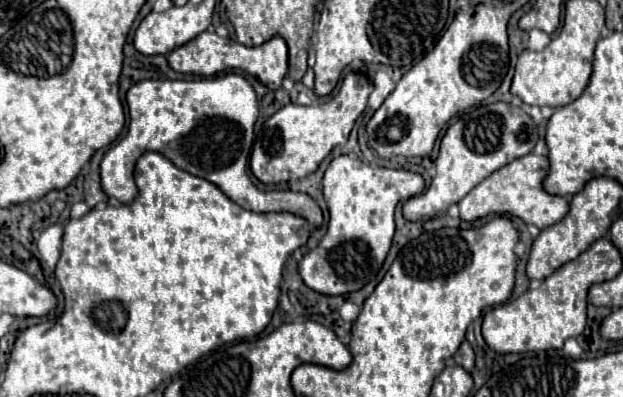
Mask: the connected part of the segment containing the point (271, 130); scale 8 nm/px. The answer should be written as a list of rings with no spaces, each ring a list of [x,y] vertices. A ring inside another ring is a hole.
[[[348,72],[342,80],[342,86],[334,98],[316,106],[298,106],[286,104],[276,114],[272,114],[260,134],[254,140],[250,170],[262,184],[288,182],[292,176],[304,178],[320,166],[320,162],[332,152],[334,146],[342,146],[348,140],[348,134],[356,118],[364,112],[368,96],[372,92],[372,82],[366,74]]]

